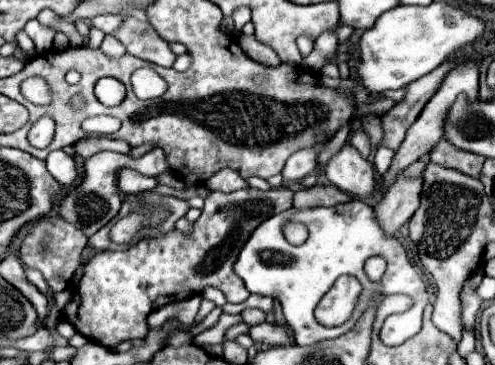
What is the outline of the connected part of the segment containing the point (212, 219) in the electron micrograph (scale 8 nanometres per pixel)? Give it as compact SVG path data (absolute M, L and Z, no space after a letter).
M243 188L229 194L211 192L189 234L175 228L165 236L143 238L121 252L97 252L85 266L71 302L63 308L63 320L73 324L89 340L111 348L123 340L145 338L145 318L149 312L163 304L201 294L207 286L221 290L233 304L245 302L249 290L233 272L233 262L245 240L263 220L291 206L293 190L289 188L271 188L267 192Z

